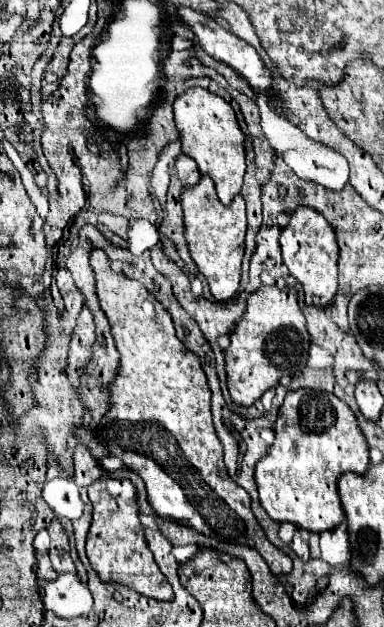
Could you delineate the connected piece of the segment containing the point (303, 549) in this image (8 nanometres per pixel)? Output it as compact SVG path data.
M299 531L295 533L295 537L291 539L289 545L291 545L291 549L295 551L297 557L301 557L303 561L309 561L309 547L307 547L307 543L301 539L301 533L299 533Z

